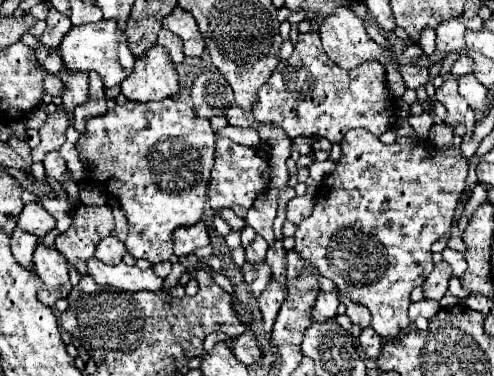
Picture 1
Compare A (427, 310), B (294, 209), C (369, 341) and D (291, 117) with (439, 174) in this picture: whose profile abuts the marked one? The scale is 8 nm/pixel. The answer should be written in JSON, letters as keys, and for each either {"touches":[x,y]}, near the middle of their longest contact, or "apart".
{"A":{"touches":[408,313]},"B":{"touches":[310,213]},"C":{"touches":[377,332]},"D":{"touches":[359,127]}}

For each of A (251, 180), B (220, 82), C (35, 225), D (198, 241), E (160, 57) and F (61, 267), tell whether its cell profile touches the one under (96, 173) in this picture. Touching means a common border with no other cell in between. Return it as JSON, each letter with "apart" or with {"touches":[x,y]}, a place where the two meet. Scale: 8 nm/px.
{"A":{"touches":[211,169]},"B":{"touches":[199,115]},"C":"apart","D":{"touches":[180,227]},"E":{"touches":[154,99]},"F":"apart"}

